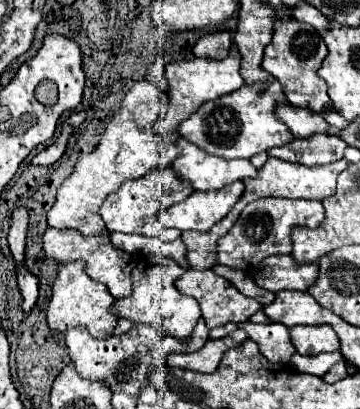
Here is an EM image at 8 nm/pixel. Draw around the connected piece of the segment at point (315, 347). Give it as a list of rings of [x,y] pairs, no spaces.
[[[329,325],[293,327],[289,333],[291,333],[291,341],[299,355],[315,357],[321,351],[337,351],[339,349],[337,333],[333,333],[333,329],[329,329]]]

